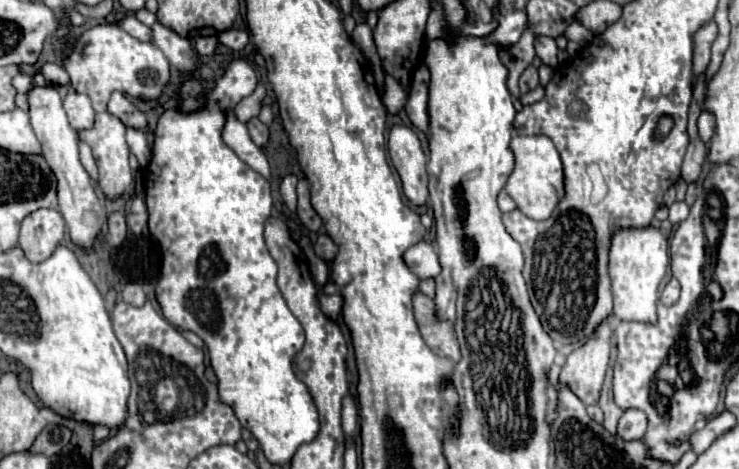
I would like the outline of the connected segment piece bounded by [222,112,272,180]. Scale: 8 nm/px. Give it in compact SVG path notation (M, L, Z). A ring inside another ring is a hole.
M234 112L228 114L228 122L224 126L224 142L238 154L238 158L242 158L244 162L248 162L248 166L252 170L256 170L258 174L262 174L266 180L272 178L270 174L270 166L268 166L268 160L261 148L258 148L250 136L248 136L248 130L246 130L246 124L242 124Z

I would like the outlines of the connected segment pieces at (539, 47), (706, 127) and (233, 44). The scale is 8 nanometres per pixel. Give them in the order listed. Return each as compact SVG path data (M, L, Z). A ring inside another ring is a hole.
M541 36L535 40L536 55L542 60L546 65L554 68L558 65L558 46L556 40L553 38L548 38Z
M704 110L700 114L700 118L698 118L698 132L700 132L700 138L704 142L710 140L710 134L714 134L714 118L710 118L710 114L706 114Z
M224 30L222 34L218 34L218 40L232 50L242 50L248 44L250 36L246 30Z

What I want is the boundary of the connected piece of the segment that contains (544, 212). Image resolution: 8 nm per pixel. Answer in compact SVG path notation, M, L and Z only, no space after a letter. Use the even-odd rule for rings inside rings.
M514 136L510 148L514 152L516 166L508 178L506 192L528 218L546 220L558 204L558 198L562 198L562 162L558 150L546 136Z

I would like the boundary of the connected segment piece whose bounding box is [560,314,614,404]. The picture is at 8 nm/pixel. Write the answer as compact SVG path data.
M612 314L606 316L594 330L594 336L586 340L580 348L576 348L562 372L560 382L568 384L578 398L582 398L584 404L598 404L600 400L600 388L608 370L610 362L610 348L612 348Z

